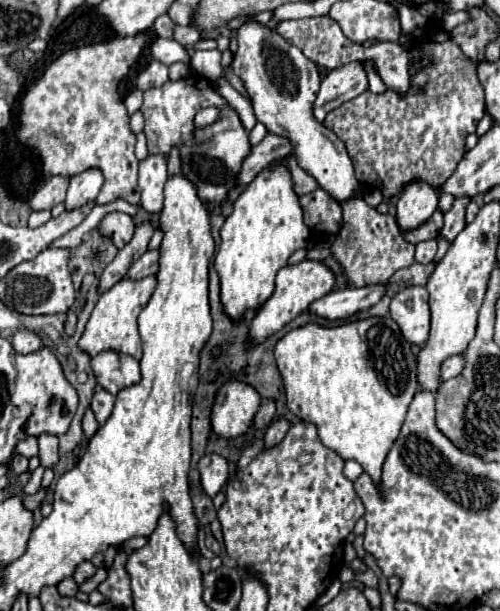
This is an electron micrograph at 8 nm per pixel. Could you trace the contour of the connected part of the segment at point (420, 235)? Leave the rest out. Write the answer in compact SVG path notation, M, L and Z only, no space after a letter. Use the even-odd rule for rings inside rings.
M435 211L425 225L421 225L421 227L409 231L409 233L403 233L403 237L405 237L405 241L417 245L417 243L427 241L427 239L437 239L441 227L443 227L443 213Z

